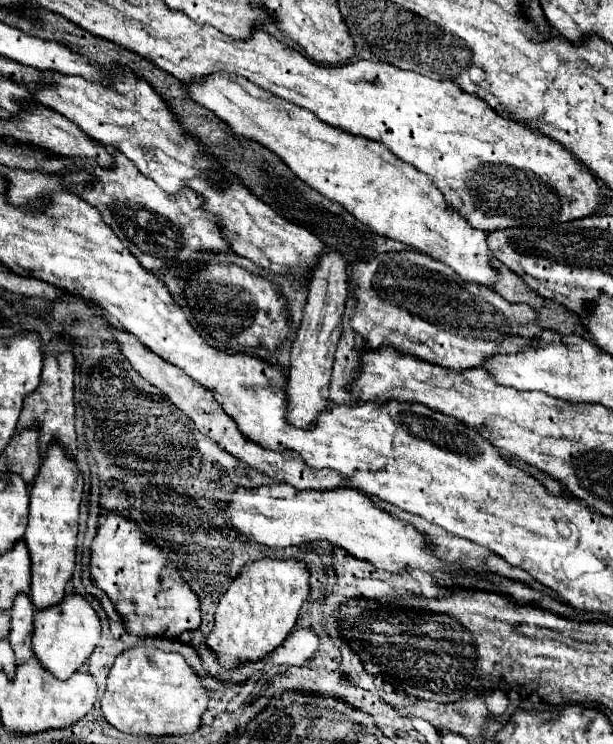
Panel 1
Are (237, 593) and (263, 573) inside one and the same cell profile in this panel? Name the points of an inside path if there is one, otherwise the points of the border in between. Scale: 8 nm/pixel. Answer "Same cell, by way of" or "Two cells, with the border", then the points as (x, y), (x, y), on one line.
Same cell, by way of (252, 573)

